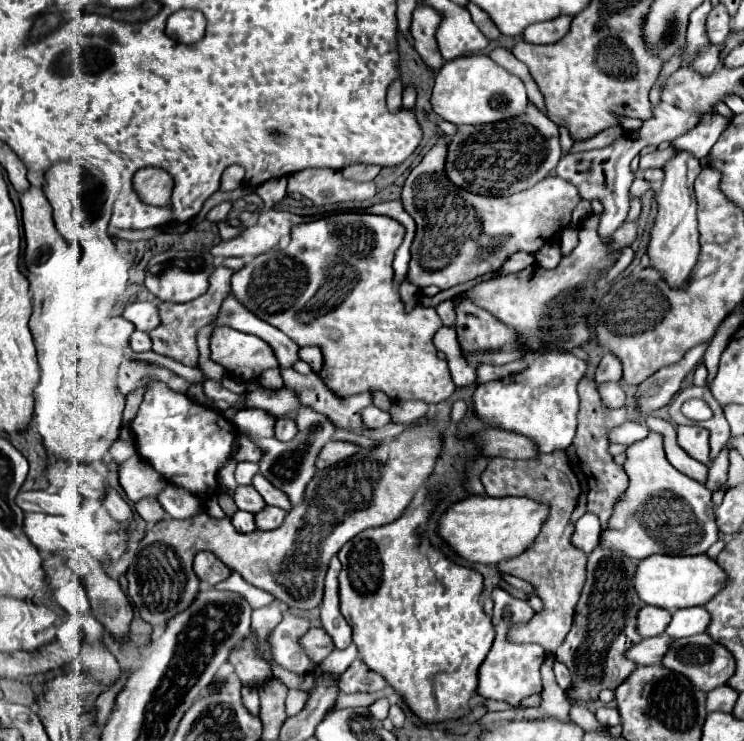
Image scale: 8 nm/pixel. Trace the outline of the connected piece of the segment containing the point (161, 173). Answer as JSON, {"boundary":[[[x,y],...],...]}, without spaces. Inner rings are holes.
{"boundary":[[[141,168],[133,178],[133,188],[145,204],[169,206],[173,178],[161,168]]]}

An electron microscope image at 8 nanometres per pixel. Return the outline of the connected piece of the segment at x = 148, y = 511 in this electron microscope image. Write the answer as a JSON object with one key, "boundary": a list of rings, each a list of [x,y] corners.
{"boundary":[[[145,498],[143,502],[137,502],[135,510],[145,522],[159,522],[165,518],[165,510],[159,506],[155,498]]]}

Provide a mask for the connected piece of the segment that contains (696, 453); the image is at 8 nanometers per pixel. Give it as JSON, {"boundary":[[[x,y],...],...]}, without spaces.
{"boundary":[[[677,426],[679,446],[695,460],[709,464],[709,434],[701,426]]]}

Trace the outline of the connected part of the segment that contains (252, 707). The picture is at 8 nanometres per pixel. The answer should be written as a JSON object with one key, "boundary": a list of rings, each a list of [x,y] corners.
{"boundary":[[[243,686],[241,694],[243,694],[243,702],[245,702],[247,710],[251,714],[259,714],[259,694],[257,694],[257,688],[255,686]]]}

